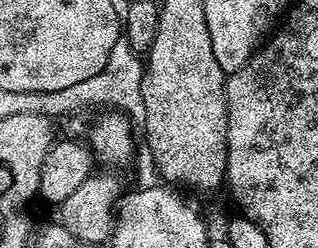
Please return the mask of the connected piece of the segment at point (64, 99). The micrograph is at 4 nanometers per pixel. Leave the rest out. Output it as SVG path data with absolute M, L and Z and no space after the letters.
M122 37L111 49L107 66L88 79L74 86L65 87L61 91L33 92L37 97L37 109L21 109L23 114L42 114L50 119L77 111L85 107L99 107L98 109L112 109L125 115L140 112L142 105L142 79L144 77L144 62L140 54L134 52L130 44Z

